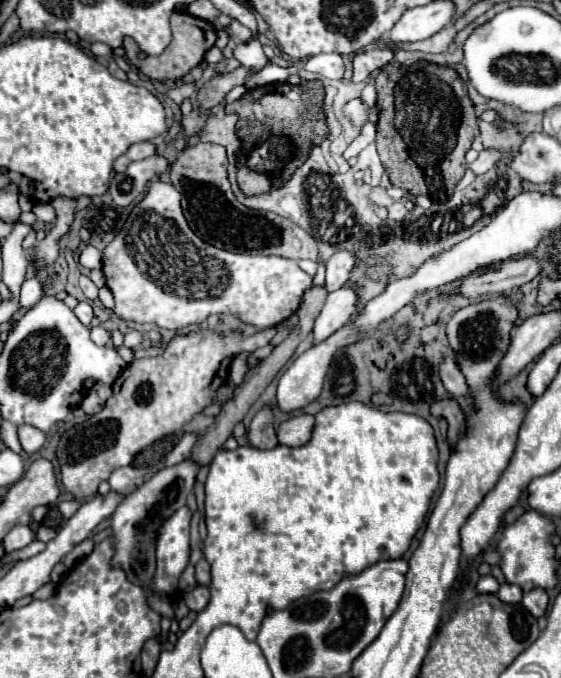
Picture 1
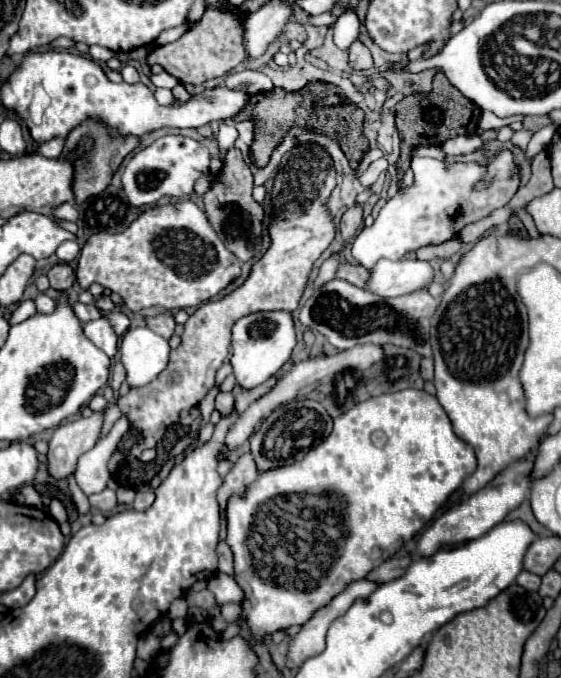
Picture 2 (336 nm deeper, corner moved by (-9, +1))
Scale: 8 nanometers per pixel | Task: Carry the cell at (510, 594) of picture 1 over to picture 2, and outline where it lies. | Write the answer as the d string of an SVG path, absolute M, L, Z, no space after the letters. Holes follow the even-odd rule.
M523 570L523 572L517 576L517 584L523 586L523 588L527 588L527 590L537 590L539 584L541 584L541 578L539 578L537 574L531 574L531 572L525 572L525 570Z

